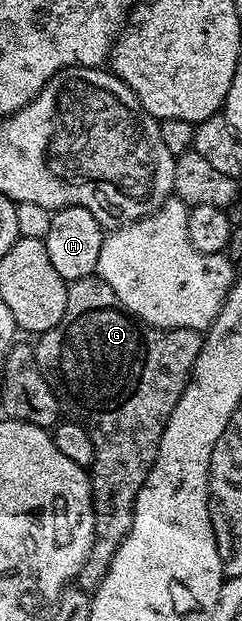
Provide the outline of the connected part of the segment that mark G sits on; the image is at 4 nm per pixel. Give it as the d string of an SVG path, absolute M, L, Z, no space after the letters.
M93 275L69 284L62 319L50 331L39 334L37 341L40 342L34 345L36 362L46 383L60 400L63 412L80 424L90 435L90 443L94 443L90 480L96 538L90 547L88 564L80 568L74 582L81 591L91 595L102 579L106 579L108 564L134 523L136 496L142 483L146 483L146 475L150 475L154 467L158 443L162 443L162 431L182 391L188 386L204 337L198 329L159 329L140 321L99 275Z

